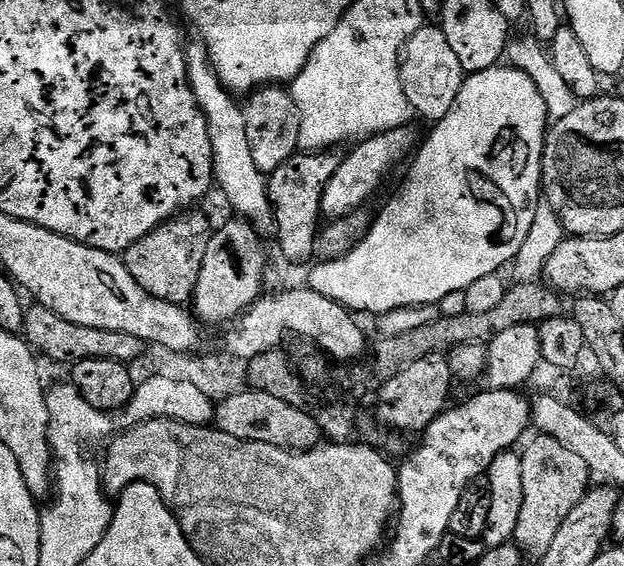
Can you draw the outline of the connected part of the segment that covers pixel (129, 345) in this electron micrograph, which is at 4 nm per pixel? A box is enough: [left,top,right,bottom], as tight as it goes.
[21,306,145,366]

